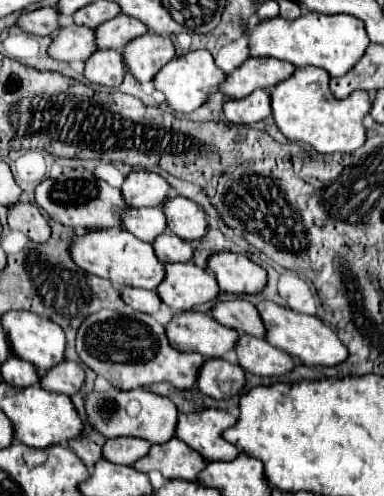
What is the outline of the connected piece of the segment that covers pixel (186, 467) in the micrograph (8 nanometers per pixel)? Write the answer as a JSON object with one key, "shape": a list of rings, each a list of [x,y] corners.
{"shape":[[[170,438],[164,444],[152,444],[150,452],[140,458],[134,468],[140,472],[158,470],[164,478],[184,478],[196,480],[196,474],[206,466],[206,460],[200,458],[190,446],[178,438]]]}

